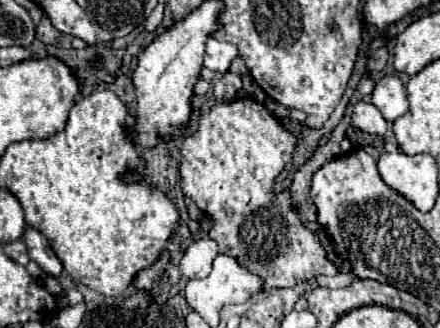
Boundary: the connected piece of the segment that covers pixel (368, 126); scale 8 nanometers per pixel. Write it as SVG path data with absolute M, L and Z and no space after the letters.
M359 101L355 105L351 125L365 133L375 133L375 135L385 135L387 131L387 121L379 113L379 109L369 101Z

